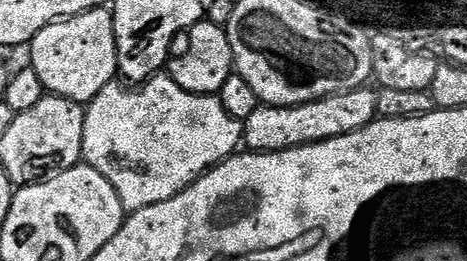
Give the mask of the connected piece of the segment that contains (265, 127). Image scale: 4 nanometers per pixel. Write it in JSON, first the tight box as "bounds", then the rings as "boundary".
{"bounds":[242,88,377,154],"boundary":[[[363,88],[349,90],[343,94],[333,94],[299,106],[259,104],[256,112],[252,112],[252,116],[248,116],[248,120],[243,125],[242,137],[247,151],[256,154],[275,154],[363,130],[377,118],[377,93],[373,89],[370,91],[370,88]]]}

